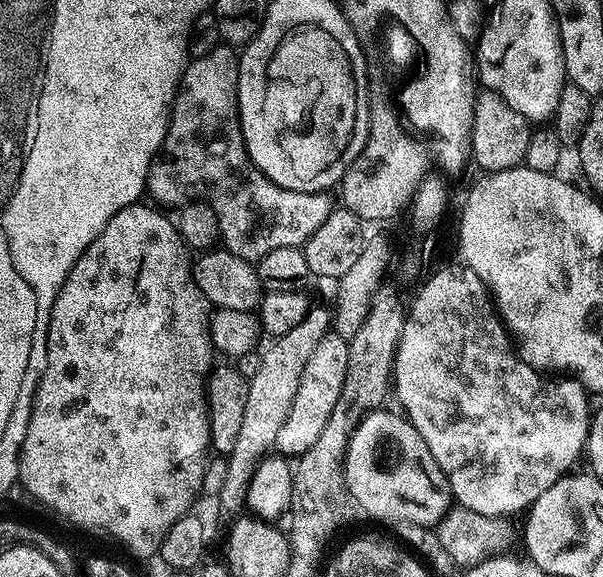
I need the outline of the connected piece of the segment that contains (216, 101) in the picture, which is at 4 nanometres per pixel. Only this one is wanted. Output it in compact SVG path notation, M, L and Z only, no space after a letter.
M227 45L215 47L213 53L209 53L200 59L191 59L187 66L184 67L183 80L179 83L179 89L175 93L175 102L171 105L171 120L163 138L163 146L160 147L159 154L155 162L151 164L147 174L146 194L148 196L152 195L156 199L154 202L163 209L168 209L167 207L182 209L188 203L196 201L209 204L219 222L219 237L222 246L226 250L233 252L237 257L248 261L257 261L261 257L265 257L265 253L273 253L273 249L302 247L313 232L321 229L322 223L325 222L325 217L329 217L329 213L333 209L333 202L331 203L330 194L327 191L294 191L293 189L285 189L281 185L274 183L269 177L265 177L265 173L261 173L261 169L257 169L257 165L249 157L247 146L243 140L243 130L239 124L239 55Z

